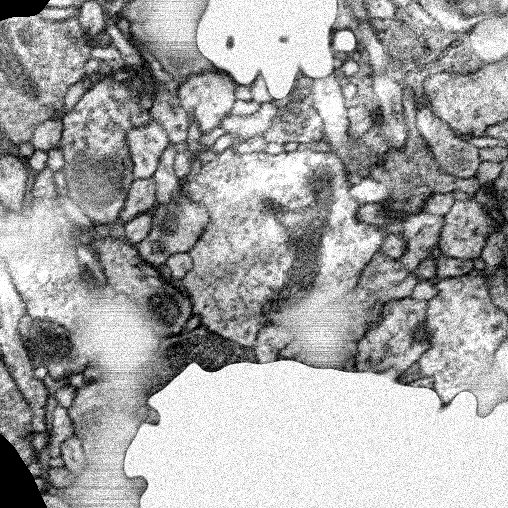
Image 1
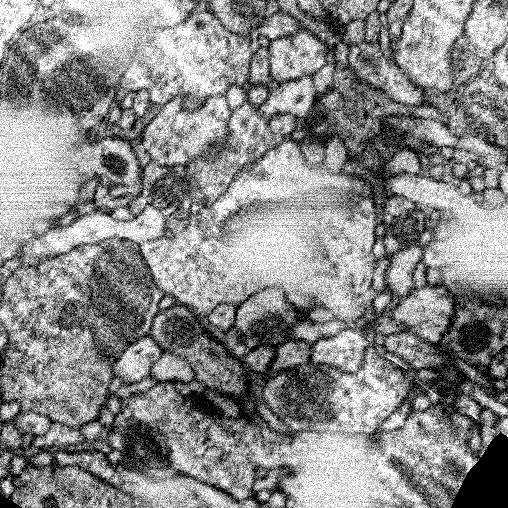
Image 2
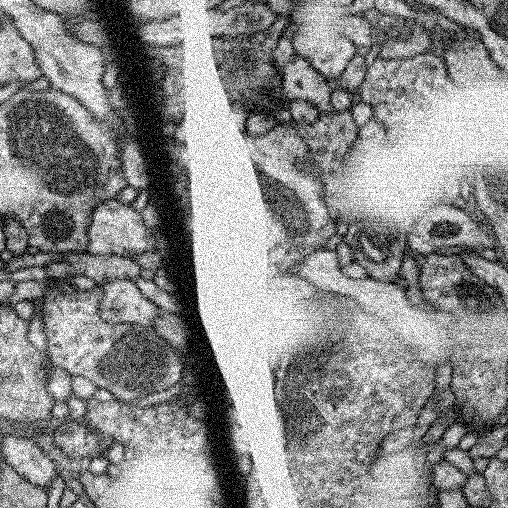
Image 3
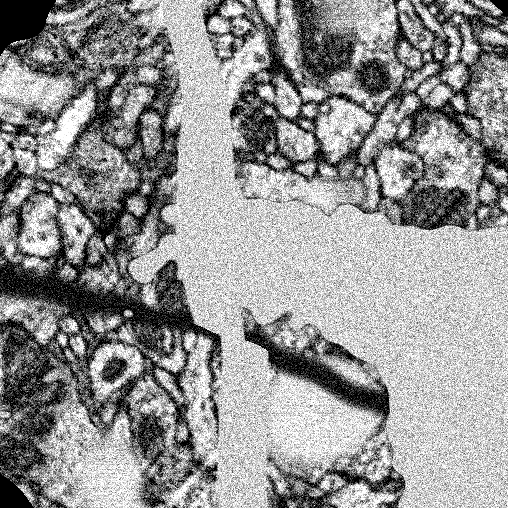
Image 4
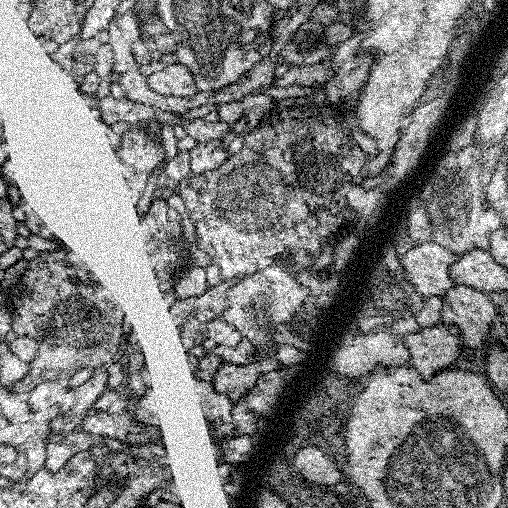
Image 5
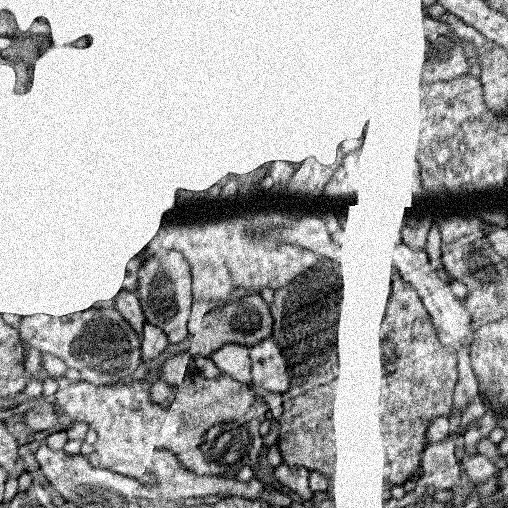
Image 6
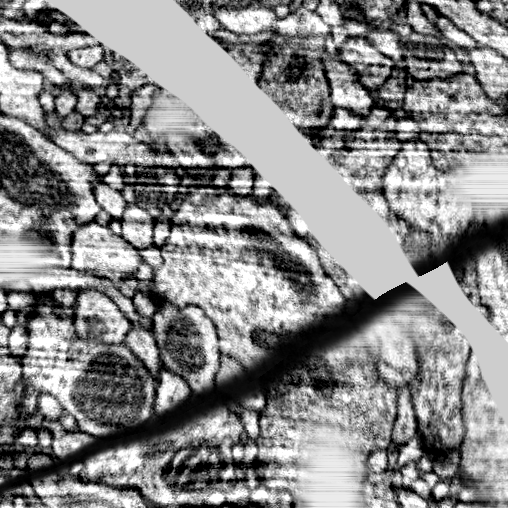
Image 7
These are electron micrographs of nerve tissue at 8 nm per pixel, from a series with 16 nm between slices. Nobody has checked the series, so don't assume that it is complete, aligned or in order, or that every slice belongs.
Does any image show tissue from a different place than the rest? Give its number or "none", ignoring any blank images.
5

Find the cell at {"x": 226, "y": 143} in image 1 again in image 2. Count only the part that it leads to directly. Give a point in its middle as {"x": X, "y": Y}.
{"x": 382, "y": 301}

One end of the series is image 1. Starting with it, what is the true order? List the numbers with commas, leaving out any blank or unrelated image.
1, 2, 3, 4, 6, 7

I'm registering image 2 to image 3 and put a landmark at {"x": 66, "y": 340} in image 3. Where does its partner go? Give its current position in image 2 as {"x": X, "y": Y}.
{"x": 372, "y": 408}

